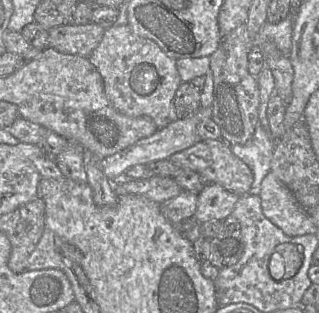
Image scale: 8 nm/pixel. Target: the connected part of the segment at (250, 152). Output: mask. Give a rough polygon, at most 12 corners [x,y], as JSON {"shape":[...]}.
{"shape":[[258,123],[246,144],[231,151],[253,172],[248,194],[260,194],[275,143]]}

